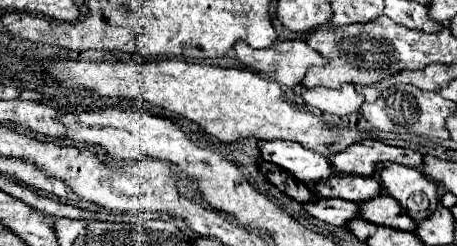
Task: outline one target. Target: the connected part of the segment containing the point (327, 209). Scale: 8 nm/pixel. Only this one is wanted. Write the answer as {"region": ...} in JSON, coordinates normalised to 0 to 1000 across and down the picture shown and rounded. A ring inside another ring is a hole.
{"region":[[[696,809],[687,825],[670,825],[661,833],[670,850],[674,874],[683,874],[687,890],[700,890],[709,907],[722,915],[757,915],[766,890],[775,890],[783,874],[783,825],[766,825],[757,809]]]}

